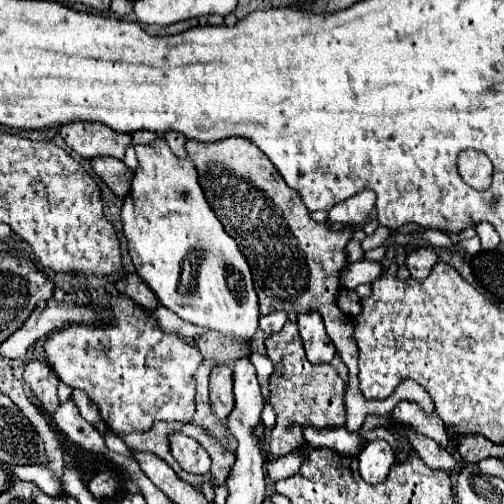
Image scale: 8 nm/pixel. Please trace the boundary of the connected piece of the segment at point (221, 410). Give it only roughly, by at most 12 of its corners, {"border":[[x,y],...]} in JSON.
{"border":[[233,370],[209,374],[209,404],[219,420],[233,410]]}

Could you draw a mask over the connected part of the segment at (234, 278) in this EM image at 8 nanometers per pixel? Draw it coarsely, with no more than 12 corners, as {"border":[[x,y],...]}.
{"border":[[165,134],[135,146],[135,272],[185,322],[253,336],[249,264]]}

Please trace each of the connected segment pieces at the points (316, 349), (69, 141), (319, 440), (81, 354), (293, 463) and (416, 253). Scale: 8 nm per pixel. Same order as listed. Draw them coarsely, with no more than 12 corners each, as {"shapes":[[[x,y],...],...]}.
{"shapes":[[[319,312],[297,314],[311,364],[329,364],[335,346]],[[69,122],[59,134],[87,160],[123,160],[129,134],[97,122]],[[303,428],[313,448],[359,456],[359,432],[347,428]],[[125,296],[47,364],[115,434],[191,422],[201,352]],[[301,448],[267,464],[273,482],[297,474],[305,460]],[[421,246],[407,256],[411,278],[425,280],[437,264],[435,248]]]}

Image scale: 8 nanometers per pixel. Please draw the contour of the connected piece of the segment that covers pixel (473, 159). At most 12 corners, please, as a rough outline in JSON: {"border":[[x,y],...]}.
{"border":[[477,150],[457,158],[461,178],[475,190],[491,186],[491,160]]}

